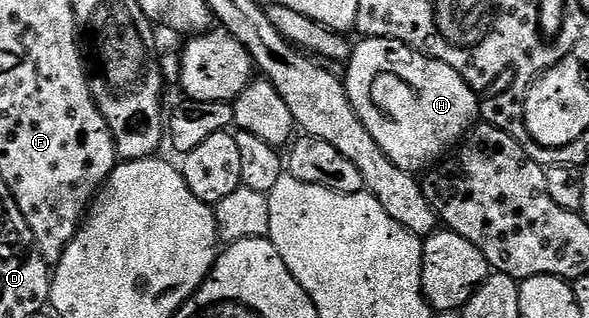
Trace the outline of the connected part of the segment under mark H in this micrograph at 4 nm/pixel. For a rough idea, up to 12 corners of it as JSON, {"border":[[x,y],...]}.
{"border":[[368,37],[348,99],[380,151],[415,175],[479,120],[448,63]]}

